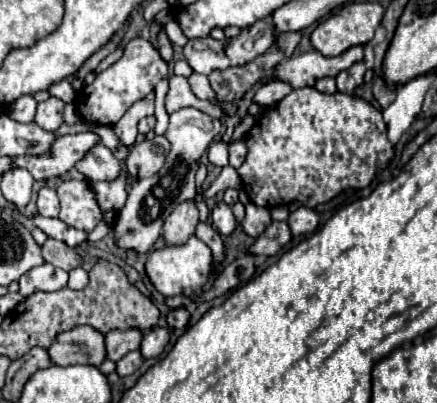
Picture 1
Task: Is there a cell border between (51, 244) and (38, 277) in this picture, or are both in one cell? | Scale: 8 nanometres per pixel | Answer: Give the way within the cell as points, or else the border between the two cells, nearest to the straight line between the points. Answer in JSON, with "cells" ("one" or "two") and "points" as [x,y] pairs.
{"cells":"two","points":[[45,262],[50,263],[50,265],[53,265],[54,267],[59,267],[60,269],[64,269],[64,271],[69,272]]}

